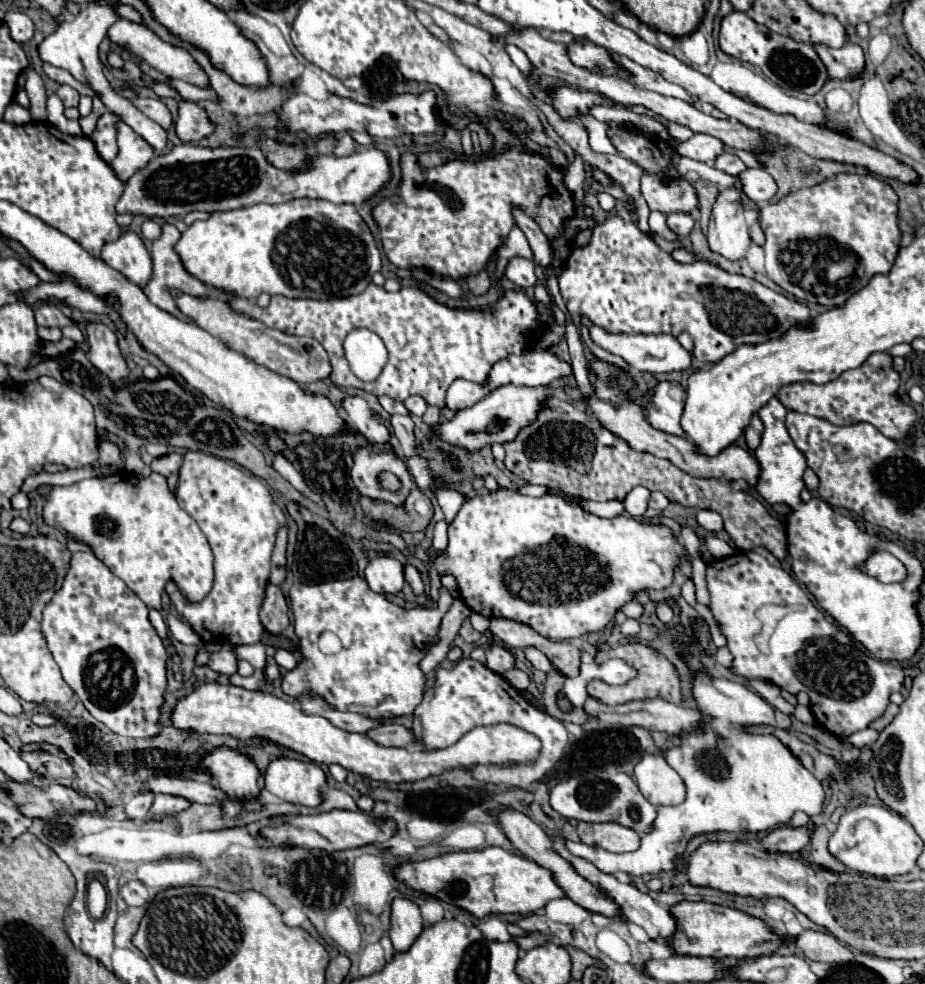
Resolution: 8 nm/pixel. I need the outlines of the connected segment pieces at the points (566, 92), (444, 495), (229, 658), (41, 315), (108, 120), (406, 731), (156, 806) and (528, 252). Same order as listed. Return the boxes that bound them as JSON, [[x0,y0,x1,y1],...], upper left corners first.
[[549,88,611,118],[437,488,465,524],[209,648,239,676],[35,304,71,328],[91,112,119,162],[367,724,421,746],[151,794,191,820],[495,226,533,282]]

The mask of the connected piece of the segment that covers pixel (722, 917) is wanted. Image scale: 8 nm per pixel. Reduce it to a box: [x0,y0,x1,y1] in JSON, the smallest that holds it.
[671,902,795,960]

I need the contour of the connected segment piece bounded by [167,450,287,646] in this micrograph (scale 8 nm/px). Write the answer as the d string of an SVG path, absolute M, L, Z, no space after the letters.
M199 450L185 452L175 496L179 506L199 524L215 554L213 590L201 604L189 604L179 590L167 586L175 610L191 624L203 642L227 642L233 646L259 642L265 632L259 620L259 608L269 578L271 550L277 530L287 526L283 510L275 504L271 492L265 490L265 484L259 482L259 478L247 476L223 458Z

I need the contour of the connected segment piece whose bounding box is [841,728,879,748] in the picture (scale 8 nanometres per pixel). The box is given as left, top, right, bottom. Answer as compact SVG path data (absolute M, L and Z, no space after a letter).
M867 728L867 730L855 732L855 734L847 736L847 738L843 738L841 742L847 742L847 744L851 744L851 746L855 746L855 748L863 748L863 746L871 746L871 744L877 740L877 736L879 736L877 730Z

